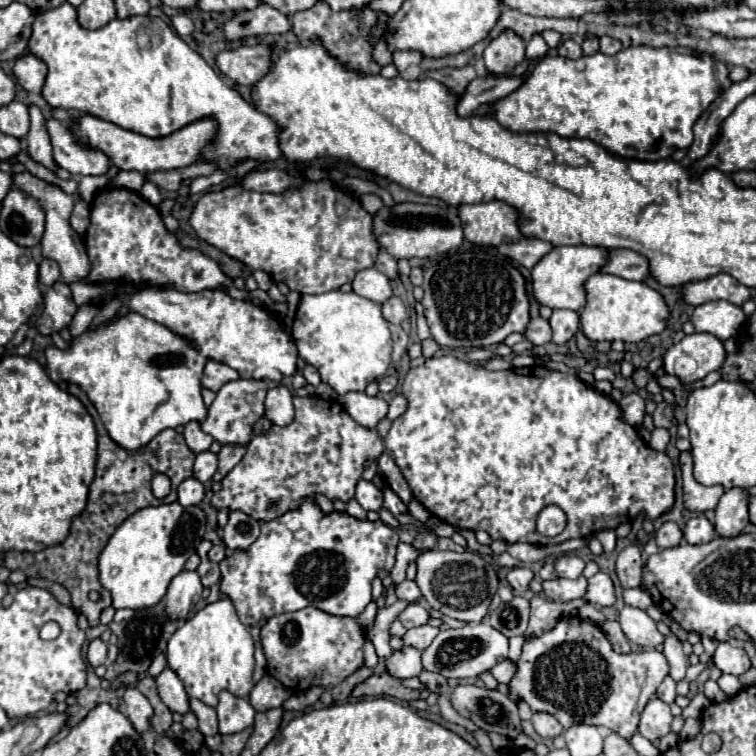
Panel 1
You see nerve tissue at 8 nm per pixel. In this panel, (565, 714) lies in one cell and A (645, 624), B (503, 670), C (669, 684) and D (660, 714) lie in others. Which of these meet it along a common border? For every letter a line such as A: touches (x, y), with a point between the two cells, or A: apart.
A: touches (648, 648)
B: touches (514, 674)
C: touches (659, 684)
D: touches (639, 719)

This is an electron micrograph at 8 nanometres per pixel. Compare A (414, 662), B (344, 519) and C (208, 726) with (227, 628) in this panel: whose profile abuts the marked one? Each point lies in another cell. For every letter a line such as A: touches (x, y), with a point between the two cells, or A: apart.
A: apart
B: touches (236, 612)
C: touches (202, 702)

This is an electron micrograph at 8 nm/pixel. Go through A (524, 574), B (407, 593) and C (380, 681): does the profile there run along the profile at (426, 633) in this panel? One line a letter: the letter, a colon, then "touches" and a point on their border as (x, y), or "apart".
A: apart
B: apart
C: apart

